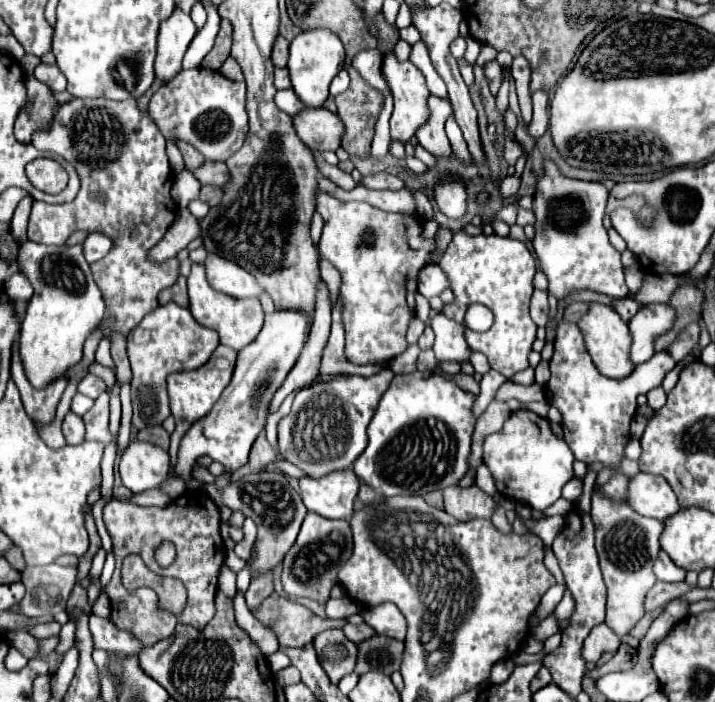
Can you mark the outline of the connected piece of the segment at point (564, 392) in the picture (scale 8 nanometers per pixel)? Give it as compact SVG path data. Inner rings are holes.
M562 318L556 330L554 356L550 360L552 378L546 384L546 400L562 412L564 440L568 442L576 460L586 464L602 462L606 468L618 466L630 438L630 422L638 408L636 396L648 394L652 388L660 386L664 376L674 366L676 362L668 352L656 352L648 362L636 366L628 378L606 378L596 370L588 350L584 348L584 338L578 324Z

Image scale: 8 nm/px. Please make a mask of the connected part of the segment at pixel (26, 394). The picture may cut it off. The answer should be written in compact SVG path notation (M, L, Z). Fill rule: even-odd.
M14 344L14 354L12 354L12 380L16 382L16 386L22 394L24 408L26 408L28 416L34 420L34 424L50 424L56 416L56 406L66 388L66 380L60 378L54 384L50 384L46 390L34 390L30 386L30 382L26 382L26 376L22 372L18 344Z

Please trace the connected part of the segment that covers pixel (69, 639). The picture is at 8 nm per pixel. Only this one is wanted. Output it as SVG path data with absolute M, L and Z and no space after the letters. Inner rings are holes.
M72 622L62 626L62 630L58 634L58 648L56 648L56 652L60 656L64 656L72 648L72 644L74 644L74 632L76 632L76 626Z

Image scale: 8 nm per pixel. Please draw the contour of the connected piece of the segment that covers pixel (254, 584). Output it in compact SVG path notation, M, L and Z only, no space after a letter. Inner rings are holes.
M272 570L266 572L266 574L260 574L256 578L252 578L250 582L250 588L246 592L246 602L248 602L248 608L254 610L256 606L260 606L260 602L264 598L268 598L268 594L274 592L274 586L272 586Z

